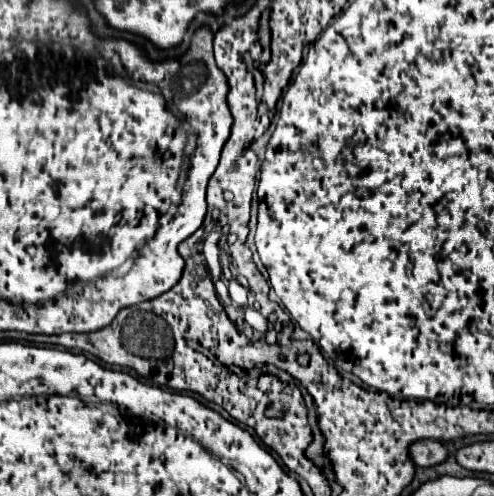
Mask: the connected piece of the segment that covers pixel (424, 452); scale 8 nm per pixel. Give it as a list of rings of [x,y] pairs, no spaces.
[[[417,440],[409,446],[409,458],[417,466],[435,466],[447,458],[447,450],[437,440]]]

